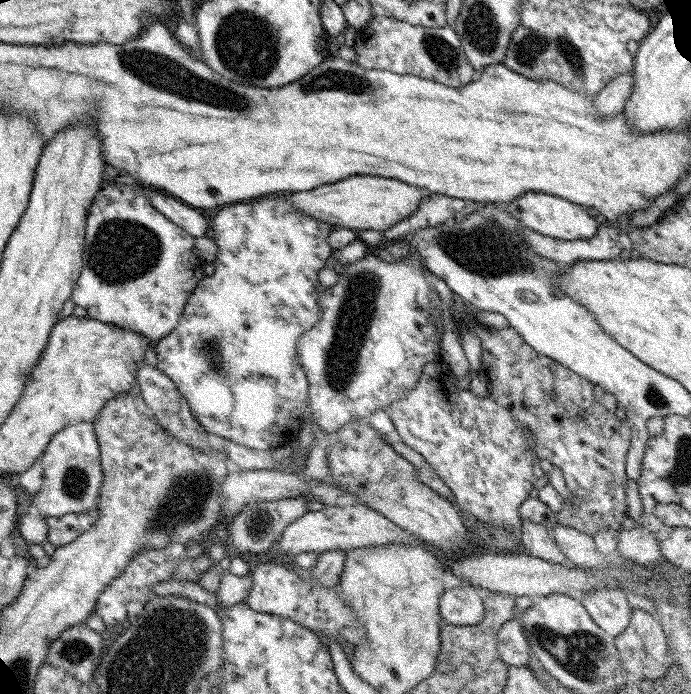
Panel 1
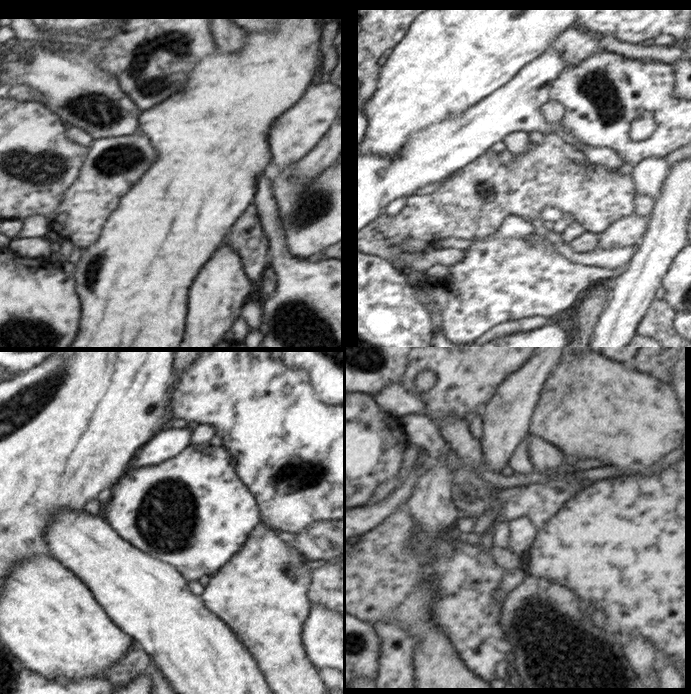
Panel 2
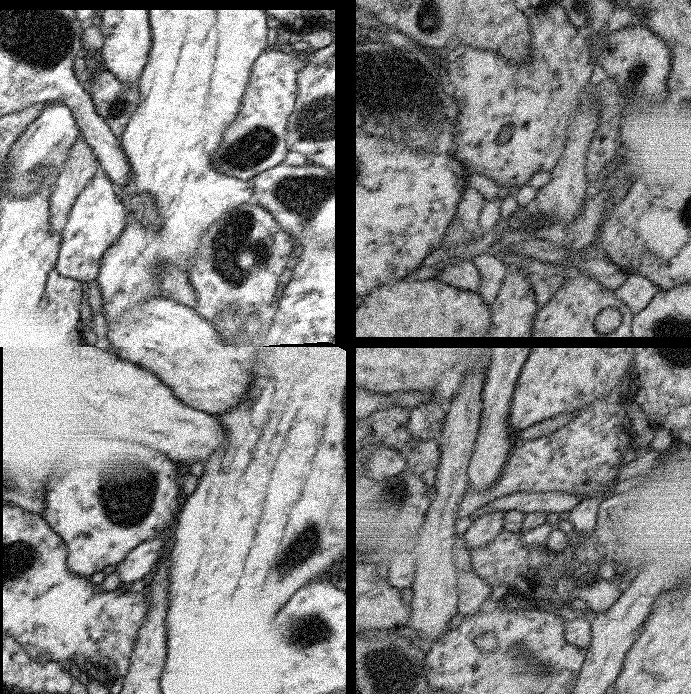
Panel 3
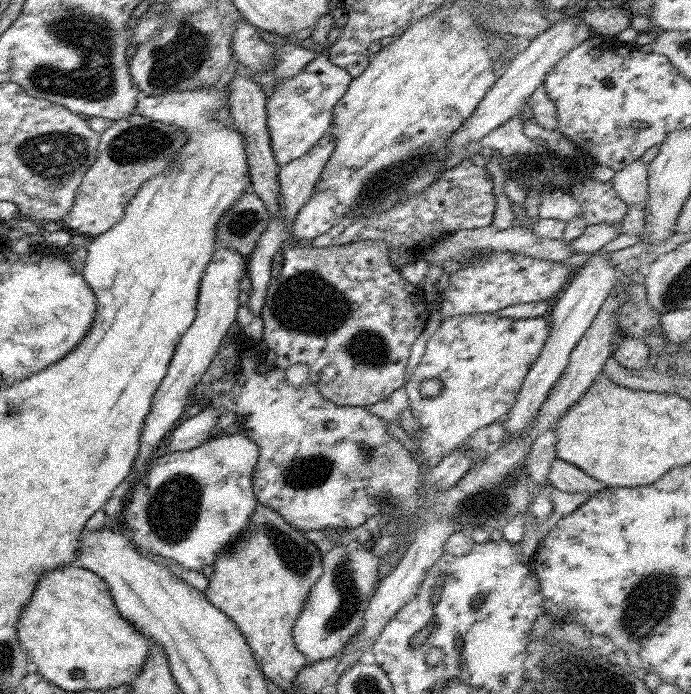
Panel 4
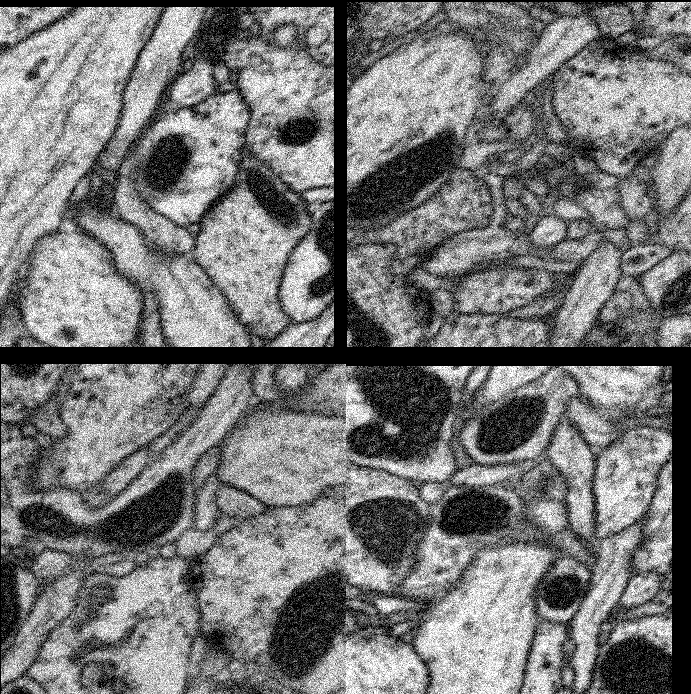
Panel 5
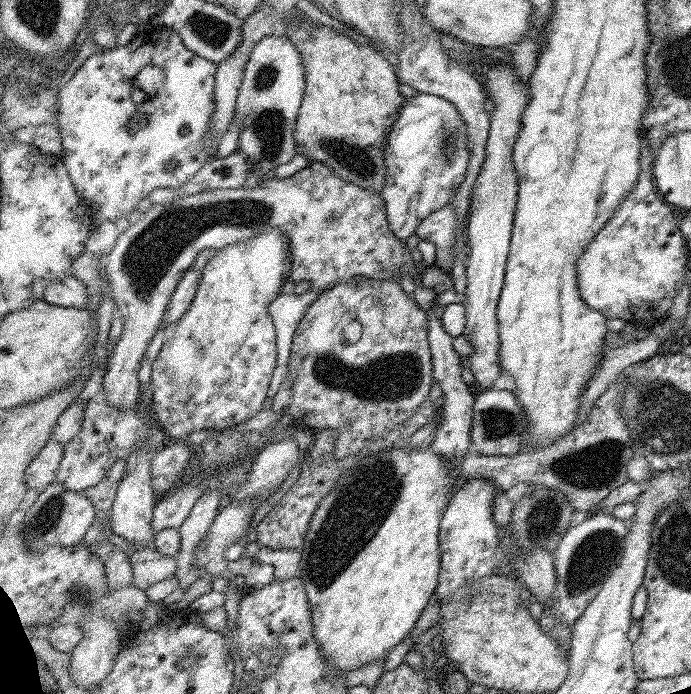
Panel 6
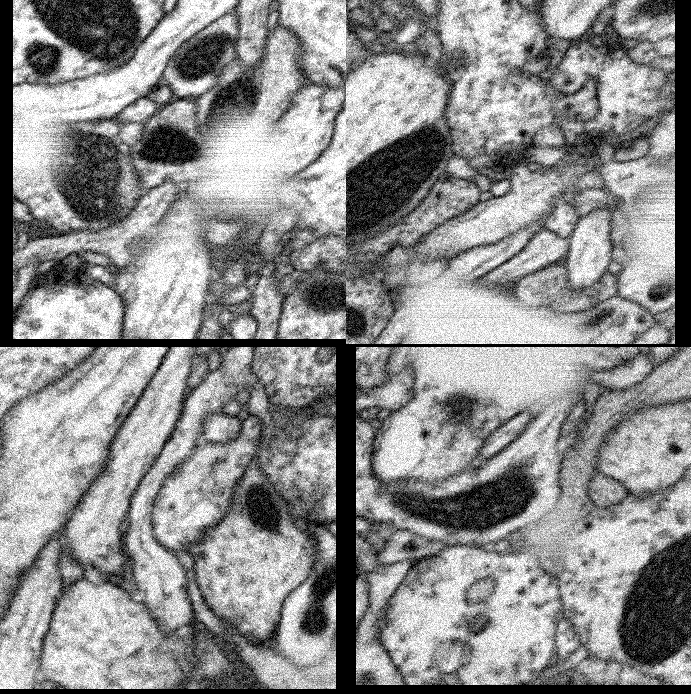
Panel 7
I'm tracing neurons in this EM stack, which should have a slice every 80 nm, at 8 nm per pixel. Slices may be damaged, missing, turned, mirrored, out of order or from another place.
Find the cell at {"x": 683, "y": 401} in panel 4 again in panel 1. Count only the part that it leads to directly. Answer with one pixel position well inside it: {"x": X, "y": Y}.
{"x": 394, "y": 591}

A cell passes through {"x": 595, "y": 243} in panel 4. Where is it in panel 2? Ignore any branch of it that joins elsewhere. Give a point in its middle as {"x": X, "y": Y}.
{"x": 628, "y": 230}

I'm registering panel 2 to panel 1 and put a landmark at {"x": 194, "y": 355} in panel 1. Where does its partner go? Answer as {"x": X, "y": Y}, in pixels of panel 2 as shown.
{"x": 289, "y": 493}

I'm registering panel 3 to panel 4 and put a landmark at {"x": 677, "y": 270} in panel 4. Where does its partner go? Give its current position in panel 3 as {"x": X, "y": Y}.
{"x": 403, "y": 511}

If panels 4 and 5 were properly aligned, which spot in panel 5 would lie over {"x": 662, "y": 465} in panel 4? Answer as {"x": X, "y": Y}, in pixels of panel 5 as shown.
{"x": 317, "y": 482}

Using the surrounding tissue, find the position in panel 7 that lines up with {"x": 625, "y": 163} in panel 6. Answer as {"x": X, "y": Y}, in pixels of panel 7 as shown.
{"x": 10, "y": 420}

